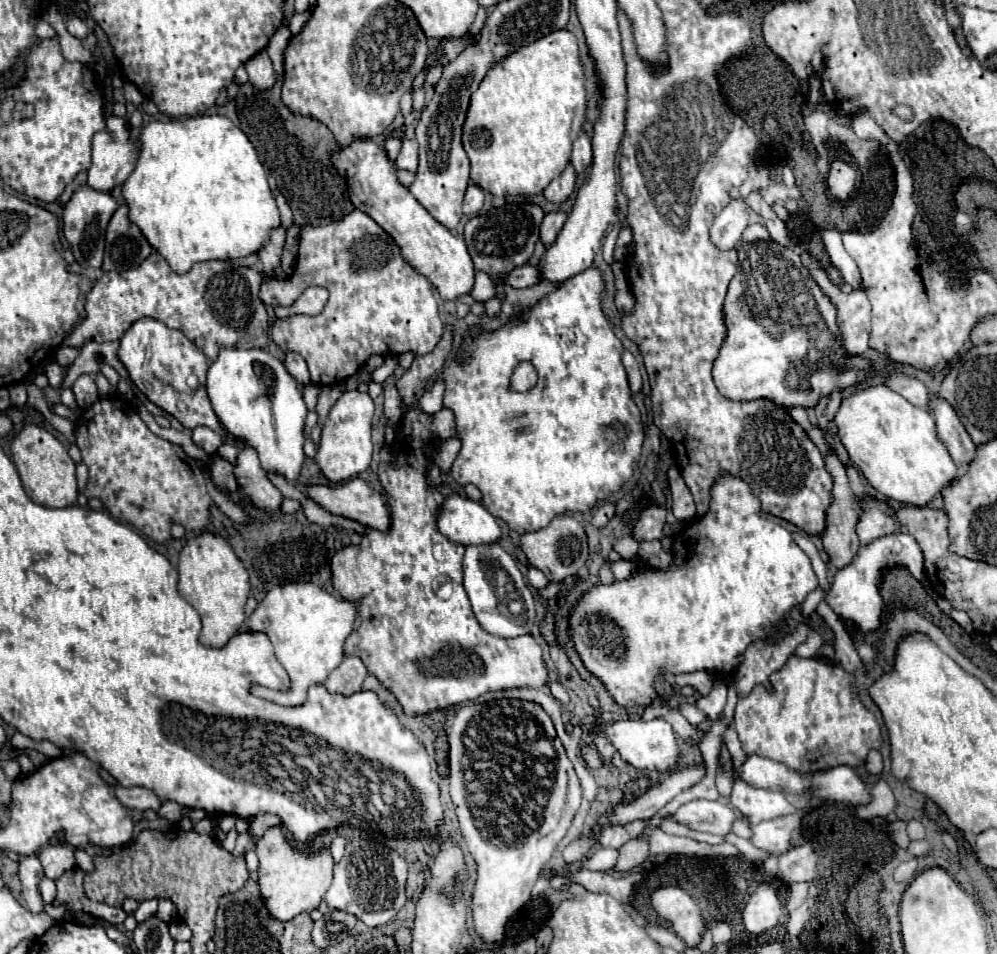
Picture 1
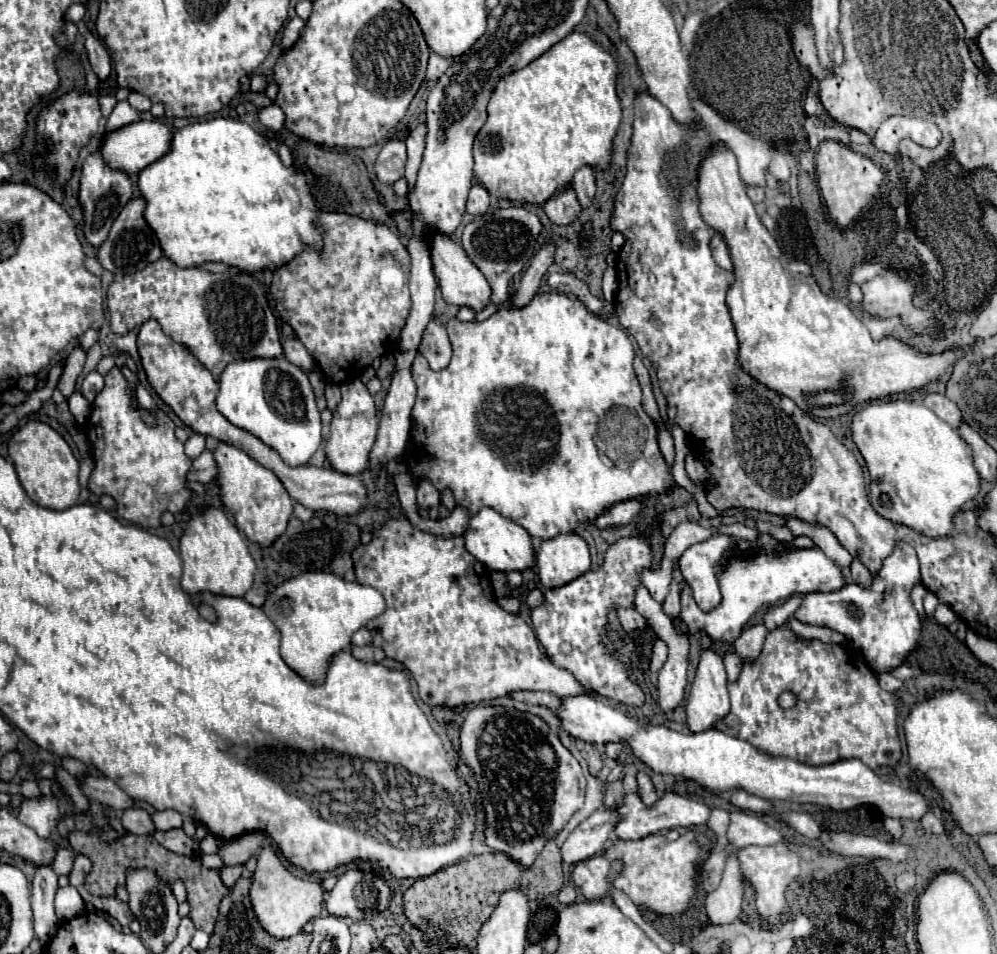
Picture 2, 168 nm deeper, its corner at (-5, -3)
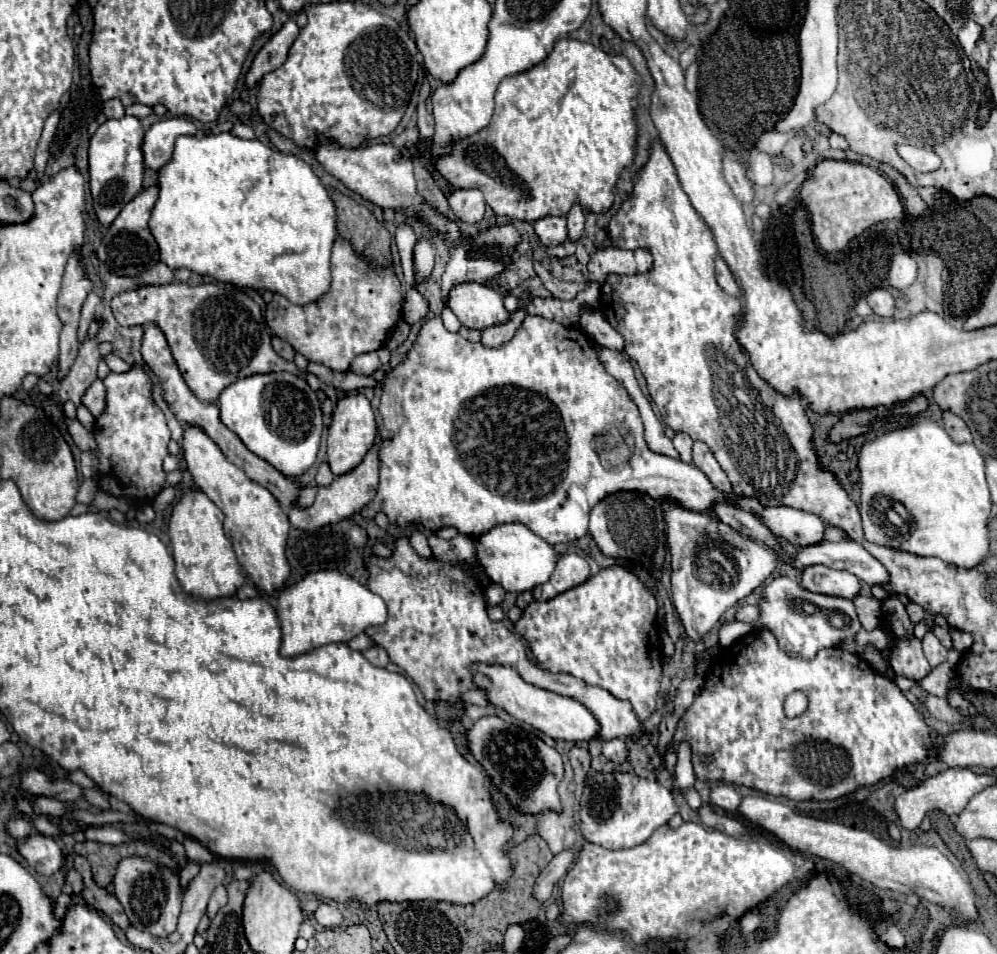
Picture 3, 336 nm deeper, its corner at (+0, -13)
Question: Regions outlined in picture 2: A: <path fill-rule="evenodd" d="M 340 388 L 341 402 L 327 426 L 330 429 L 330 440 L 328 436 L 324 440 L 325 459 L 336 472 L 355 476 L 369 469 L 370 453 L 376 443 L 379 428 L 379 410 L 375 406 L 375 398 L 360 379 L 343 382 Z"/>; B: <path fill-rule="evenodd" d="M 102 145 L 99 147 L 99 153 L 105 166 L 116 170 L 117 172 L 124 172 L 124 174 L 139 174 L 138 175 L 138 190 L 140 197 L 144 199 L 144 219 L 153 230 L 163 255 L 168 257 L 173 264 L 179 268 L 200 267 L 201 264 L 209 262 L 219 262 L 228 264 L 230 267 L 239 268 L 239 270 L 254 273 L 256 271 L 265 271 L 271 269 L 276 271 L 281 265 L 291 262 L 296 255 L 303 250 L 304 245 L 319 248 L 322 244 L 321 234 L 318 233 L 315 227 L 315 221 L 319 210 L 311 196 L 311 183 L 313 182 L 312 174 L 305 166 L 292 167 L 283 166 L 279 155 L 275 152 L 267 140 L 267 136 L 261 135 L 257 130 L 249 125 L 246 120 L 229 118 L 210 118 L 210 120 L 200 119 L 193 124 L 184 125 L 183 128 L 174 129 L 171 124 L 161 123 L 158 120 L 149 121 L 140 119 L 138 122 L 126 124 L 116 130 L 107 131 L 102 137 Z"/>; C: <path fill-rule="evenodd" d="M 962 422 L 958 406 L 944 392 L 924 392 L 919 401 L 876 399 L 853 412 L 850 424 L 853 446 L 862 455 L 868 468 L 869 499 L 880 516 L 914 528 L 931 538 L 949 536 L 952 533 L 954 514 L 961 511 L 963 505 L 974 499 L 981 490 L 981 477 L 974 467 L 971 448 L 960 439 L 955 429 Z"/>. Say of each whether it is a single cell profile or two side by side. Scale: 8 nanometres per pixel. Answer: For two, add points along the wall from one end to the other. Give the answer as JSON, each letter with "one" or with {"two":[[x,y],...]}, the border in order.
{"A":"one","B":{"two":[[173,128],[169,150],[146,165],[138,173]]},"C":{"two":[[922,400],[925,405],[954,429]]}}

